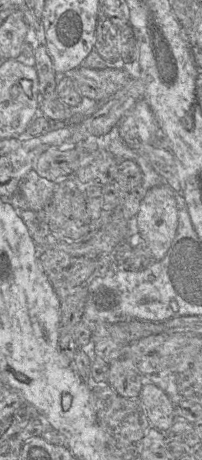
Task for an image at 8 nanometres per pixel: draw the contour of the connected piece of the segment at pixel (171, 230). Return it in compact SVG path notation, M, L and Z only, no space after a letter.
M166 184L150 188L134 218L135 232L148 248L152 261L167 254L177 232L178 206L174 191Z

